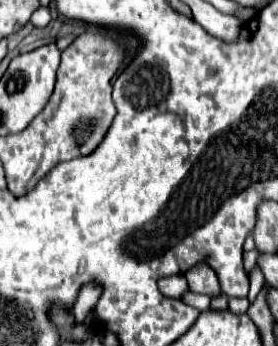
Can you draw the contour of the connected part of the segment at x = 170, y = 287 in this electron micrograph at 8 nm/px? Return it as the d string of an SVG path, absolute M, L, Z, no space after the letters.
M173 275L173 277L161 277L159 283L159 291L165 295L165 297L173 297L173 299L179 299L189 287L187 287L187 281L183 275Z

